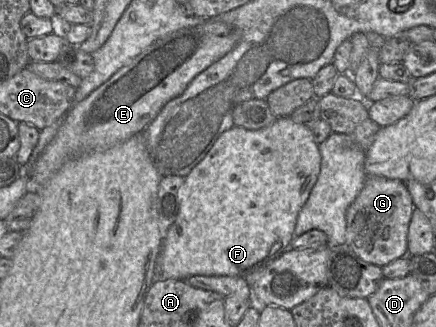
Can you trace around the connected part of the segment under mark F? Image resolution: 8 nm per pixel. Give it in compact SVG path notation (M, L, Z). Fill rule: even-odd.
M290 117L277 118L272 125L260 130L248 130L234 126L223 132L206 156L184 178L184 183L180 189L179 211L162 241L161 250L155 264L155 277L156 273L159 272L159 278L175 280L186 280L191 276L233 276L244 278L246 275L272 262L283 252L290 249L290 244L294 238L297 216L318 179L320 168L321 154L319 144L315 143L312 130L304 125L295 123Z

